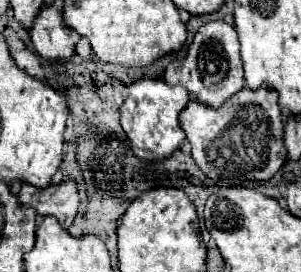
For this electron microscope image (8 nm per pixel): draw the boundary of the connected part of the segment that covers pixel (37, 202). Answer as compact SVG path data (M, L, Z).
M72 180L58 186L38 190L30 184L22 184L18 200L26 208L34 208L40 216L54 216L62 228L68 228L78 214L78 190Z

